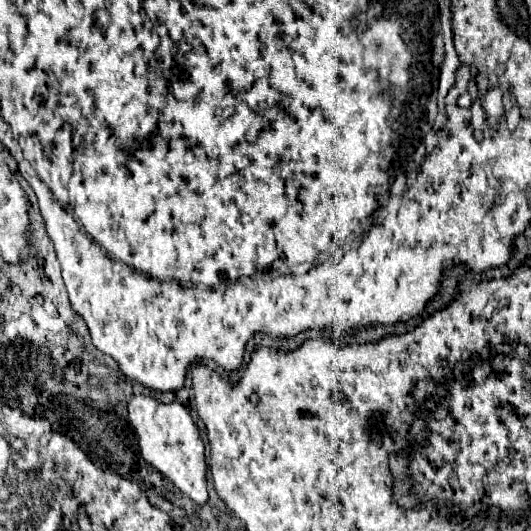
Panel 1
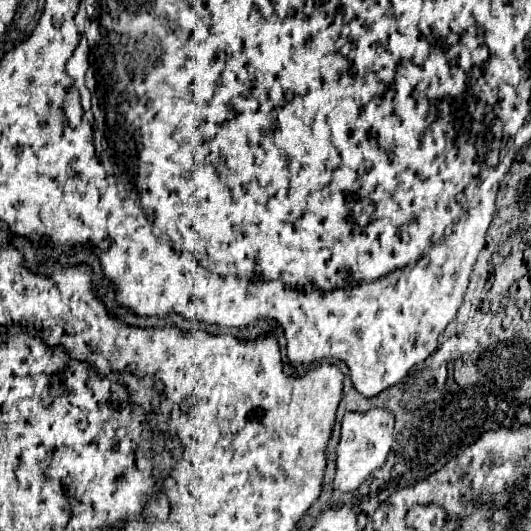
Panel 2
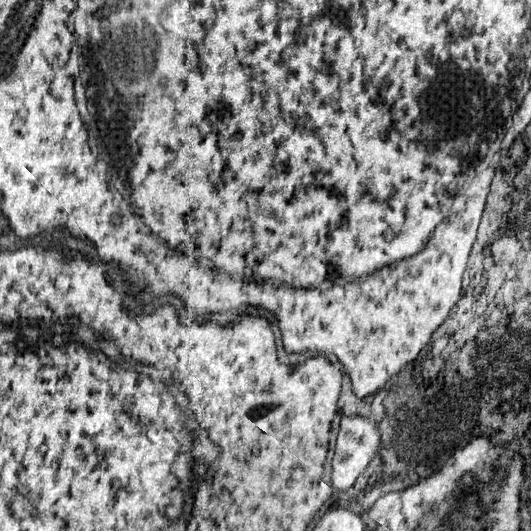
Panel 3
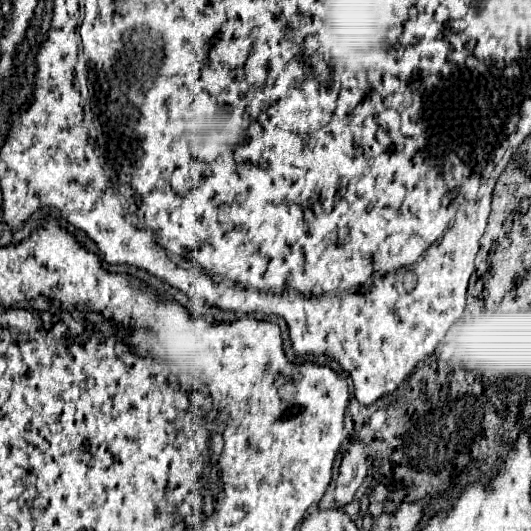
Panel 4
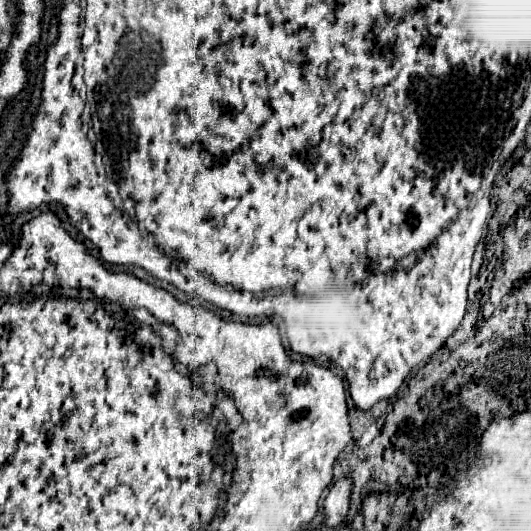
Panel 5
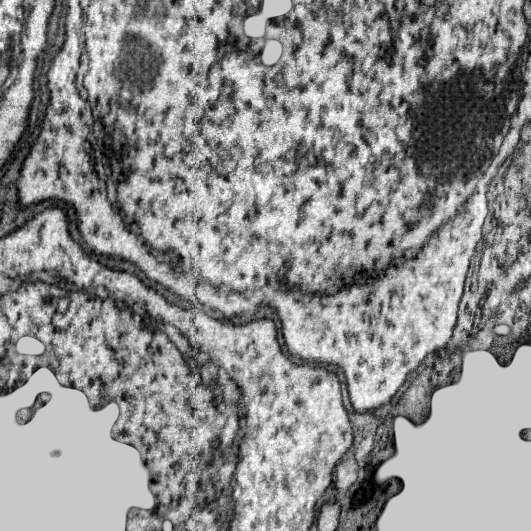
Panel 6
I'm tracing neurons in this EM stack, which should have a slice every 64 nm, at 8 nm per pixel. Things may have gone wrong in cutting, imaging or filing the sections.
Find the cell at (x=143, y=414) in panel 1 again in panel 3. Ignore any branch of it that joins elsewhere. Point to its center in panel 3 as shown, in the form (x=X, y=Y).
(x=358, y=444)

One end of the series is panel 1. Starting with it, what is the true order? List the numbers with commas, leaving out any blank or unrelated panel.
1, 2, 3, 4, 5, 6

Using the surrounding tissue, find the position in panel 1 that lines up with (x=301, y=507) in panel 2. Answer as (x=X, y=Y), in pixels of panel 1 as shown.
(x=229, y=507)

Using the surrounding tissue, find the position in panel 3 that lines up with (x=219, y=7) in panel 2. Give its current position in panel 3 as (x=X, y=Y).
(x=213, y=1)

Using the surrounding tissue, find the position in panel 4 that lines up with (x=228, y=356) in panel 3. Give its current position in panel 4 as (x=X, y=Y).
(x=234, y=362)

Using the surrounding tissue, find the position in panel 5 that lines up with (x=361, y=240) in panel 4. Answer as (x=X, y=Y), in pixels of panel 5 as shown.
(x=361, y=240)

